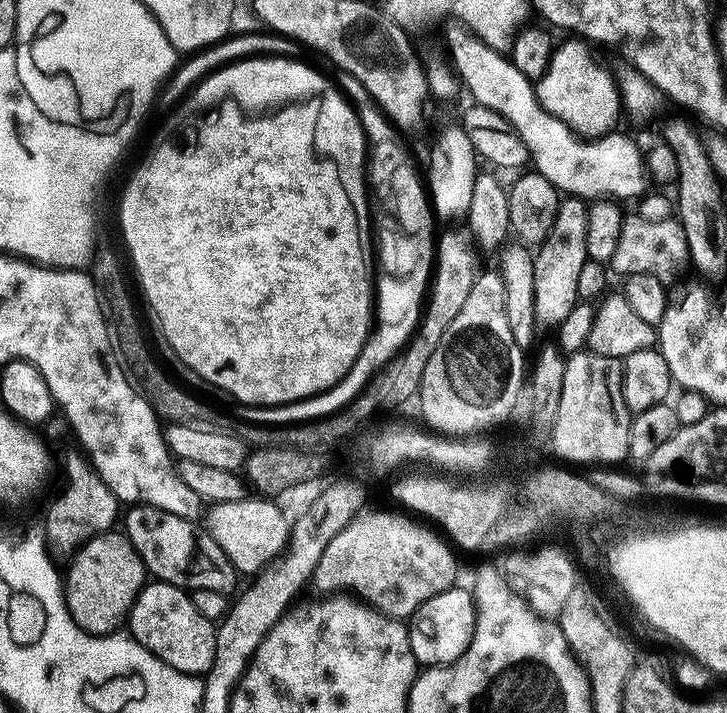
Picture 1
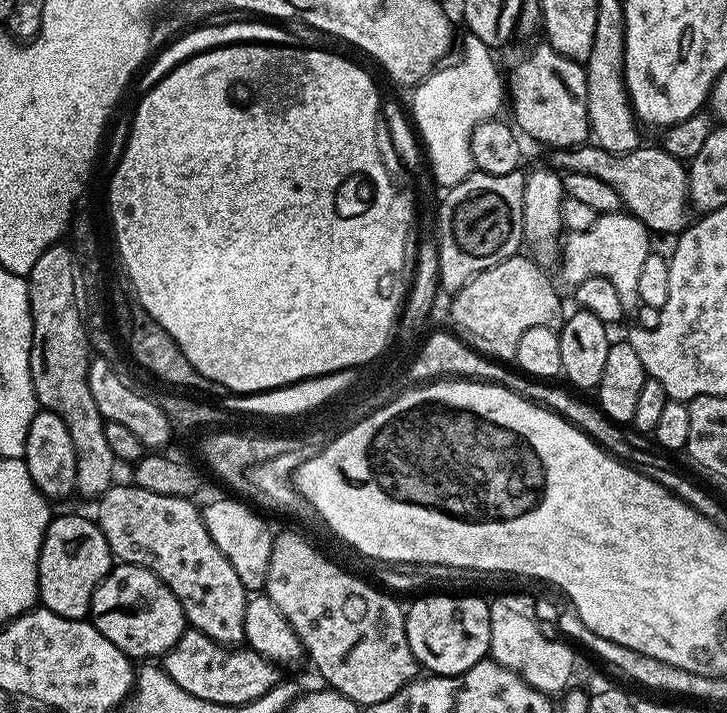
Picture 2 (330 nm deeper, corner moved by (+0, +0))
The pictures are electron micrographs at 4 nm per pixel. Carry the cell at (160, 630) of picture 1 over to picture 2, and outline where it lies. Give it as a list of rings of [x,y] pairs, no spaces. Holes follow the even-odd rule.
[[[117,563],[94,590],[90,623],[129,658],[163,657],[175,646],[186,627],[184,611],[172,591],[150,570],[122,563]]]

